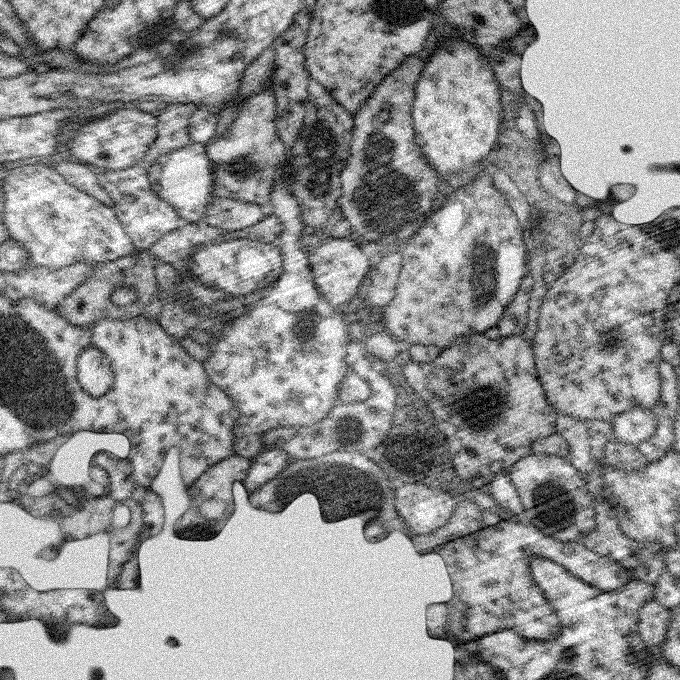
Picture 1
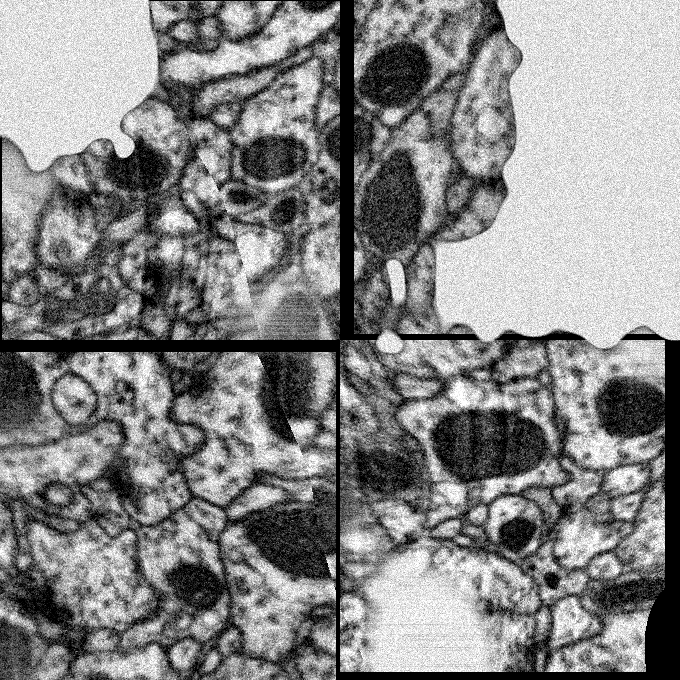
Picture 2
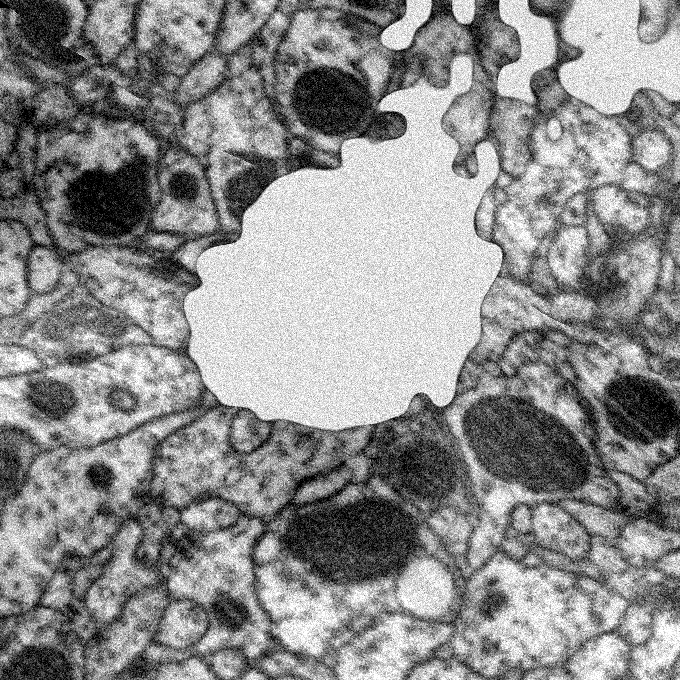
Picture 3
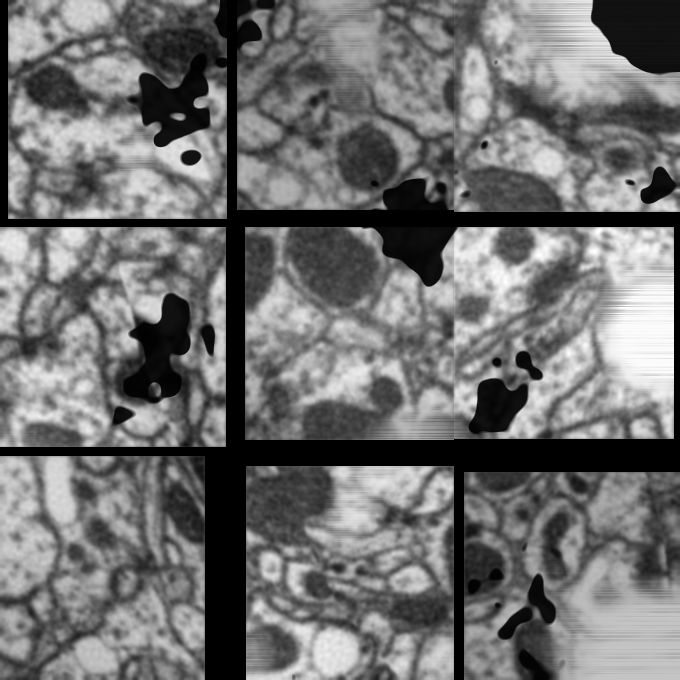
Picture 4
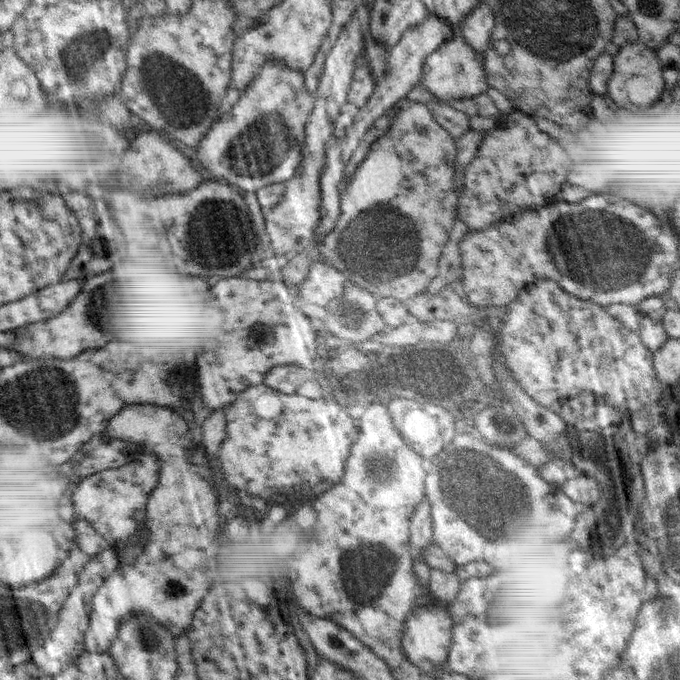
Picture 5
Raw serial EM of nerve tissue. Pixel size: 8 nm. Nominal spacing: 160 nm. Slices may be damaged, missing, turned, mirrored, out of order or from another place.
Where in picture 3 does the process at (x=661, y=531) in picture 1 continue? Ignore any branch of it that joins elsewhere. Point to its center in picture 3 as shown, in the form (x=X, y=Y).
(x=644, y=541)

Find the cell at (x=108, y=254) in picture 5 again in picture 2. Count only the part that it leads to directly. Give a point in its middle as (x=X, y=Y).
(x=92, y=305)

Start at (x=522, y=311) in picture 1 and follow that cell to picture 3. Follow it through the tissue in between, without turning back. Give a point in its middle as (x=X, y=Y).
(x=535, y=346)

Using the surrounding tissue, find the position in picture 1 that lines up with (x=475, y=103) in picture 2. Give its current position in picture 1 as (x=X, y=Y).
(x=432, y=85)

